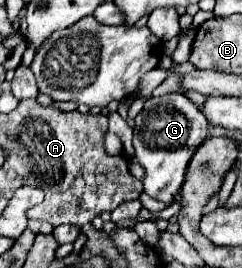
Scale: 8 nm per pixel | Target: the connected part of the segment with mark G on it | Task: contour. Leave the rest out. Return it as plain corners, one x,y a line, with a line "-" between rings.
167,93
145,101
143,111
135,117
133,147
135,147
135,159
145,167
147,173
142,181
147,195
167,205
173,203
177,191
181,189
183,175
187,171
191,155
209,133
207,127
209,123
205,115
199,111
199,107
181,93

